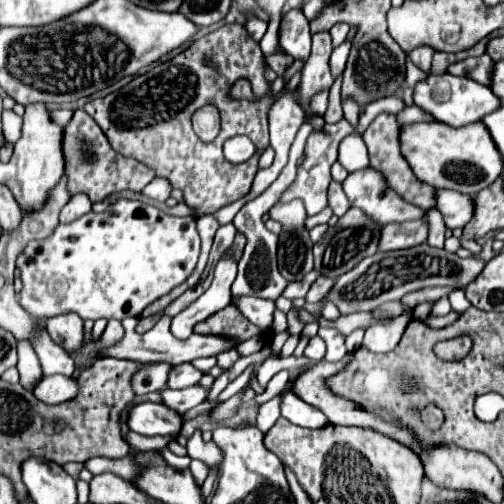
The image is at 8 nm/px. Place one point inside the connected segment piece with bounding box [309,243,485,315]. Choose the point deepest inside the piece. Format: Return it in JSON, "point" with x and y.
{"point":[383,277]}

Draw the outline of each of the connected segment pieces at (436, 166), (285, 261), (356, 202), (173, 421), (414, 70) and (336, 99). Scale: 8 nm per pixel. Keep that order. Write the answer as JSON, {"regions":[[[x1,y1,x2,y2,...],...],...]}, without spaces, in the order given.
{"regions":[[[483,121,463,127,447,127,447,123,415,123,403,127,399,141,403,157,409,161,413,173,437,189,477,195,499,177,499,171,503,171,503,155,499,155]],[[301,199,289,203,277,203,271,211,271,219,283,225,279,233,279,271,287,281,299,281,313,271,313,241,305,227,307,211]],[[365,167,361,171,351,173,345,181,343,181,343,191,347,195,347,199,351,201,351,207,361,209,369,219,375,219,375,223,379,225,387,225,387,223,403,223,403,221,415,221,421,219,425,215,425,211,421,207,415,207,413,203,405,201,397,191,393,191,387,185,387,179,381,171,375,171,373,167]],[[139,403,129,411,127,425,139,435,177,437,181,433,181,415,161,403]],[[407,61,407,85,415,85,415,83,419,83,419,79,425,79,427,77,427,73,425,71,421,71,419,67,415,67,411,61]],[[341,77,333,83,333,87,331,87,331,91,329,91,329,107,327,107,325,115,323,115,326,123,336,123,343,119,343,109,341,109,339,91,341,91]]]}

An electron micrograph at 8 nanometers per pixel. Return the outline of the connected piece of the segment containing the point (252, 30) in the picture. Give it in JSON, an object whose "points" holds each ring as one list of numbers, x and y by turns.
{"points":[[249,15,249,21,247,21,245,27,247,27,249,35,251,35,255,41,261,41,261,37,263,37,265,31,267,31,267,23,261,21,261,19,257,19,257,17,253,17,253,15]]}

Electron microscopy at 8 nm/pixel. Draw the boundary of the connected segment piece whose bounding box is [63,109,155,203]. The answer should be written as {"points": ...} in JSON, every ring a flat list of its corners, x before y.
{"points":[[75,109,71,121,63,127,63,157,65,157,67,191,71,195,85,193,91,199,91,203,103,201,111,193,125,189,141,191,155,177,155,171,147,169,137,159,123,157,117,151,113,151,101,127,83,109]]}

